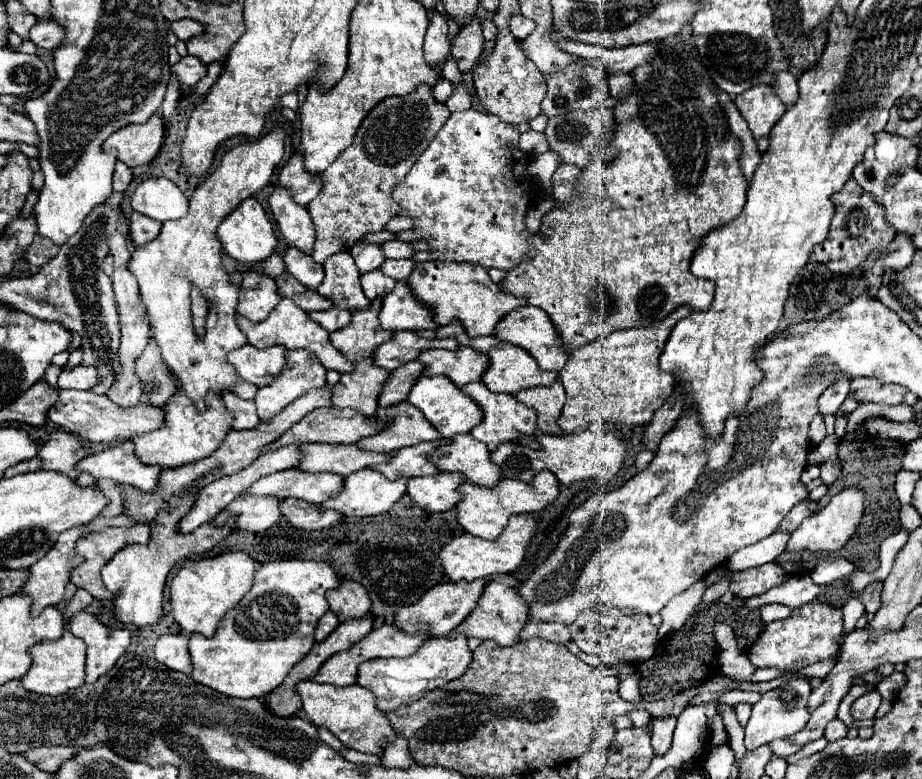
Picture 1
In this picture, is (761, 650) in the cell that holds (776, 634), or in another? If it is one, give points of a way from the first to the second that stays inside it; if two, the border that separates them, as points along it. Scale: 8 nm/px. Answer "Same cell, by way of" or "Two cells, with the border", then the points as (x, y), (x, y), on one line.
Same cell, by way of (772, 645)

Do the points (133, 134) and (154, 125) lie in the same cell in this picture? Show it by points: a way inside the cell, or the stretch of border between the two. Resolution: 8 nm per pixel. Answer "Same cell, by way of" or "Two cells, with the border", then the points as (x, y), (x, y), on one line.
Same cell, by way of (133, 138)

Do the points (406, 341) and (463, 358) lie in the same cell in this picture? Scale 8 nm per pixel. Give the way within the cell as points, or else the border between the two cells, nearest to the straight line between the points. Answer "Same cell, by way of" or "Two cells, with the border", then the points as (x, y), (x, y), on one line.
Two cells, with the border (417, 360), (417, 356), (419, 355), (420, 351), (430, 349), (445, 349), (448, 351), (455, 351), (456, 349), (459, 349), (459, 346)

